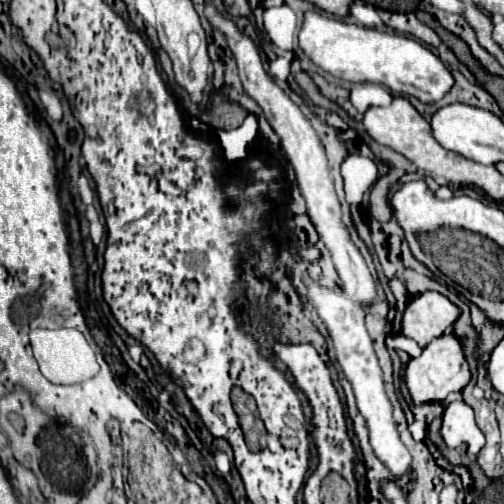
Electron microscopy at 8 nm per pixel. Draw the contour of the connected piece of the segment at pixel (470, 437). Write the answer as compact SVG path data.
M453 401L445 407L441 435L449 449L463 445L469 455L477 455L485 445L485 435L477 427L473 409L465 401Z

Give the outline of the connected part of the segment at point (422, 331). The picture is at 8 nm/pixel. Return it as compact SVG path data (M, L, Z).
M425 291L419 293L417 297L411 299L411 303L407 305L405 313L403 313L403 335L411 337L419 343L419 347L425 347L431 339L441 337L445 331L449 331L453 327L453 323L457 321L461 309L457 305L453 305L445 295L437 293L437 291Z

